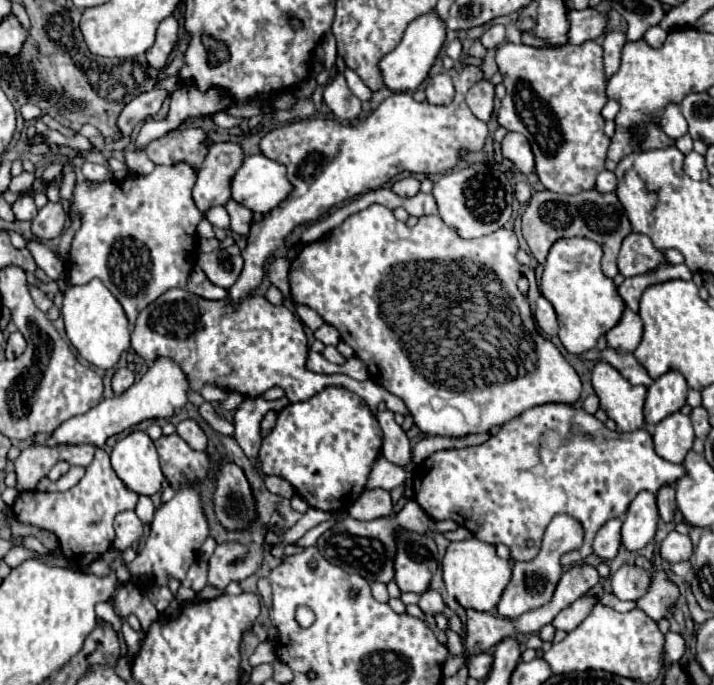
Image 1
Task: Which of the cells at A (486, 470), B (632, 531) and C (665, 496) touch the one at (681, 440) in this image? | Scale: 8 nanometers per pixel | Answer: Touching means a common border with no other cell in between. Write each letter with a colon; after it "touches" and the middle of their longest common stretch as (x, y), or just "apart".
A: touches (660, 455)
B: apart
C: apart

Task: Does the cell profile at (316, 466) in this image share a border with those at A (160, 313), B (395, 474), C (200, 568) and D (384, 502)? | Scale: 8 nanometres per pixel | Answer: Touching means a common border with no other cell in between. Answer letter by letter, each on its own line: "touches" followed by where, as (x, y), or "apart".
A: touches (340, 387)
B: touches (370, 471)
C: apart
D: touches (355, 499)

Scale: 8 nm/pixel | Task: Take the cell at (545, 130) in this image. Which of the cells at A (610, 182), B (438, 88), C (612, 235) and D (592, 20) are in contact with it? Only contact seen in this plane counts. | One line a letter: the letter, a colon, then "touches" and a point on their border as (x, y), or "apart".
A: touches (597, 177)
B: apart
C: touches (568, 193)
D: touches (581, 43)

